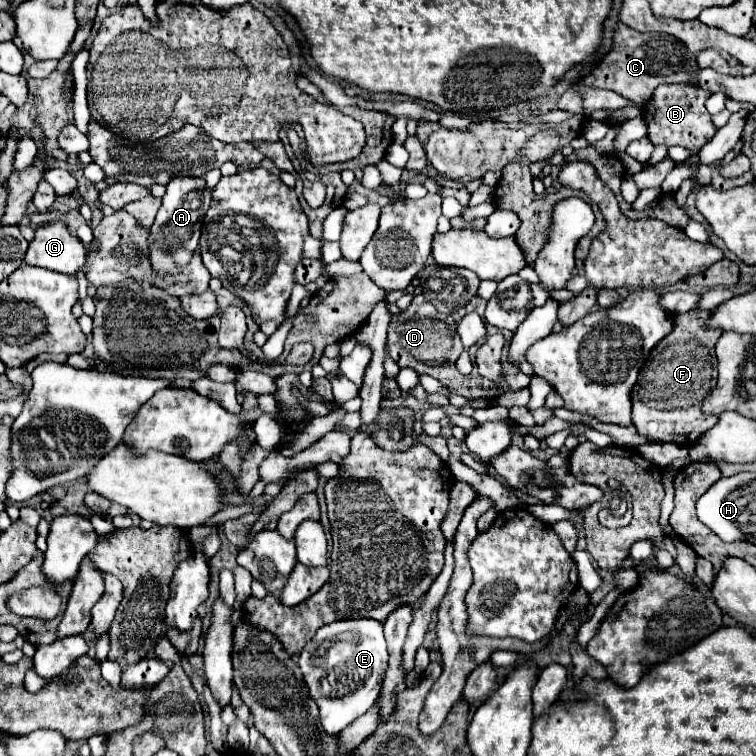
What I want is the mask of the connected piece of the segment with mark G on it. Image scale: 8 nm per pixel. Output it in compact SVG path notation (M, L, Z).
M54 221L36 229L24 261L34 267L74 275L84 265L86 247L72 235L62 221Z

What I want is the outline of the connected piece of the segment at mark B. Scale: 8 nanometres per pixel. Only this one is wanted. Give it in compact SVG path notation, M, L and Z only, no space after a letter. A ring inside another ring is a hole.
M660 85L654 91L654 97L650 99L650 103L644 105L644 113L642 117L648 123L648 137L654 145L680 145L692 151L698 151L700 147L704 147L704 143L708 143L714 133L716 133L716 125L712 123L704 103L710 97L710 91L704 91L700 87L692 87L692 85Z

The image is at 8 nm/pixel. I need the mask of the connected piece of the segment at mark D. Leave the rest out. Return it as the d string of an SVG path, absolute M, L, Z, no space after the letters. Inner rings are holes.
M416 295L410 303L410 307L406 311L400 311L398 315L394 315L394 319L390 321L390 327L388 327L388 353L390 357L398 363L400 369L404 367L410 367L414 369L418 375L430 375L434 379L438 379L440 383L444 383L446 387L450 387L450 391L454 391L456 395L462 395L466 399L496 399L500 397L504 391L516 391L516 389L524 389L528 387L530 383L530 377L524 375L520 369L516 369L510 361L508 355L508 347L510 346L513 332L506 330L506 343L503 347L503 363L502 379L500 381L490 381L490 379L484 379L477 371L475 365L475 356L478 347L471 346L468 350L471 361L474 368L470 375L462 375L458 369L456 369L455 362L463 351L463 346L460 343L460 339L452 339L452 333L450 333L450 325L444 321L444 319L438 319L438 311L432 309L422 295Z

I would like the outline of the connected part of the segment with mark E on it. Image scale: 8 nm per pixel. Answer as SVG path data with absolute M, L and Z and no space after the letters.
M374 619L332 621L320 627L314 639L306 643L298 665L310 687L310 695L318 703L322 727L326 733L334 735L364 715L380 693L382 677L388 665L382 623Z

